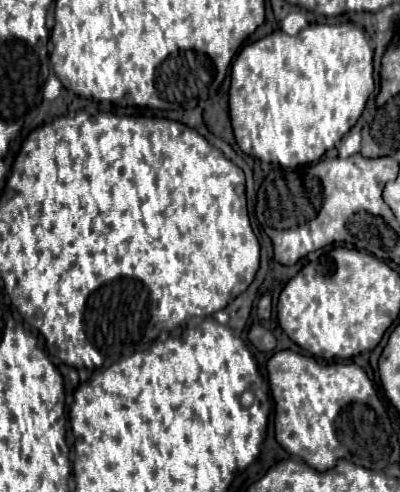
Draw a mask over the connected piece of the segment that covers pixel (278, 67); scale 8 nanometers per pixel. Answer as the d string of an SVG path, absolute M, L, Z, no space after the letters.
M356 23L308 25L298 35L274 31L238 53L230 73L230 119L238 147L266 163L278 163L284 169L310 165L342 139L342 135L358 121L370 93L374 89L372 47Z

